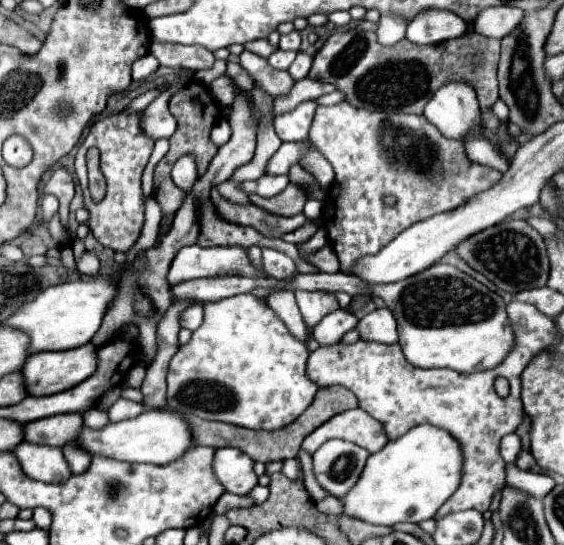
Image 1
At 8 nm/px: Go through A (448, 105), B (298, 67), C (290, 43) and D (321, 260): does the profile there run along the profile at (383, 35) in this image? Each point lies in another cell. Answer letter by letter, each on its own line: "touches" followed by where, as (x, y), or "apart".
A: apart
B: apart
C: apart
D: apart

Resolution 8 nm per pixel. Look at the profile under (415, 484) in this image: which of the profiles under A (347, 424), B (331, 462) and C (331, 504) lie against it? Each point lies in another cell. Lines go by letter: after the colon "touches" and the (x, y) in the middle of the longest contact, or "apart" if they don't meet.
A: touches (381, 449)
B: touches (358, 478)
C: touches (343, 506)

